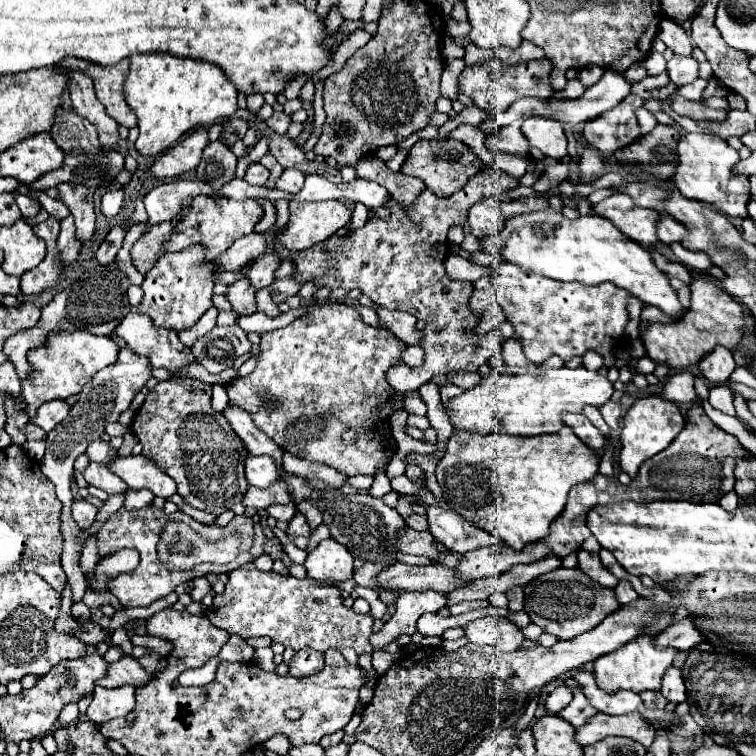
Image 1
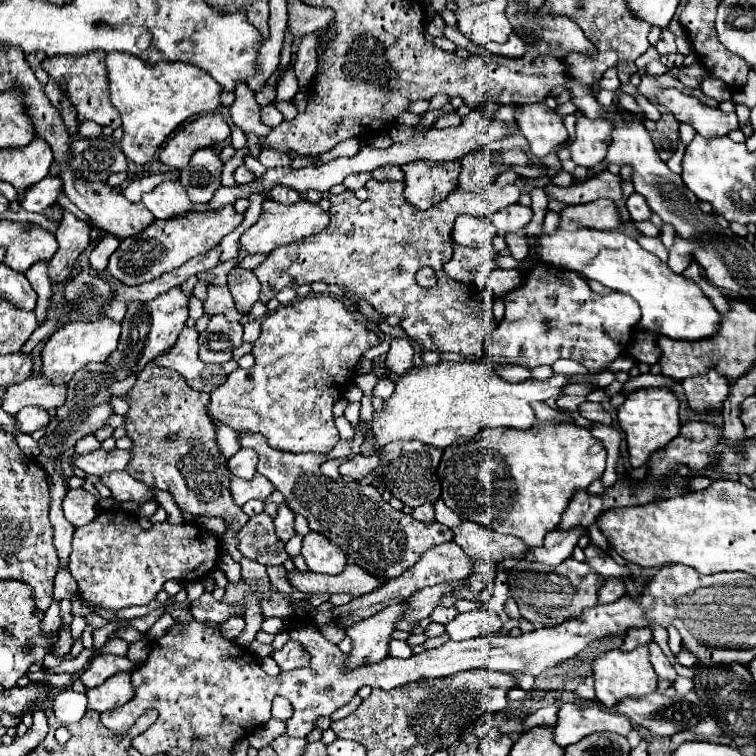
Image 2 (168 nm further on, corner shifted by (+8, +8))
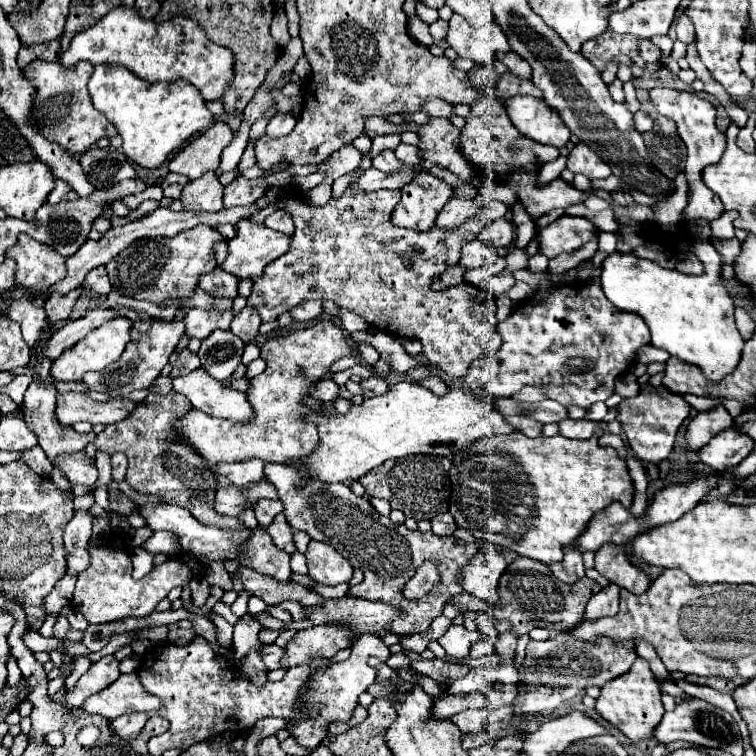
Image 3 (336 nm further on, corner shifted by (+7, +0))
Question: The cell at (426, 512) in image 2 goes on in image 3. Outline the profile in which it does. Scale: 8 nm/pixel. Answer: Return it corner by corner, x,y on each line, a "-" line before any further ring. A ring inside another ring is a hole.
442,513
442,515
434,517
430,523
432,523
432,531
434,531
436,535
452,535
454,529
456,529
454,519
450,517
450,513

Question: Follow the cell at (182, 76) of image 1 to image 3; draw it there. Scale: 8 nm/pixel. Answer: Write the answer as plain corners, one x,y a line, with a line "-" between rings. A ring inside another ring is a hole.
100,63
88,81
88,91
96,109
100,109
118,129
124,139
122,149
136,165
154,169
178,149
188,137
208,129
214,123
214,115
206,107
202,93
188,81
174,83
148,83
130,73
122,65

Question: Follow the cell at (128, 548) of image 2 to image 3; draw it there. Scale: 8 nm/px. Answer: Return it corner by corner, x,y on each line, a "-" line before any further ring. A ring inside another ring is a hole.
108,537
100,545
88,545
86,551
90,553
90,567
78,573
76,591
72,597
72,609
76,613
82,613
88,619
88,623
94,625
118,621
128,615
146,617
154,611
154,607
162,599
166,599
170,589
186,585
194,577
200,577
204,571
202,563
196,557
178,555
178,557
170,557
162,565
154,565
144,579
136,581
132,577
130,555
126,553
126,545
120,537

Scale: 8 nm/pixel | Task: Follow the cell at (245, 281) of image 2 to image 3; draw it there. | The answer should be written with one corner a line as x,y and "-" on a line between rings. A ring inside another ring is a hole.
246,305
240,313
234,315
234,321
230,325
230,331
240,337
244,343
250,343
254,341
254,337
258,335
258,327
260,327
262,319
258,315
258,311
250,305

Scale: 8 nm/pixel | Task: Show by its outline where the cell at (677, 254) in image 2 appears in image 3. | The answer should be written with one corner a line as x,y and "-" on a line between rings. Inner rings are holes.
724,211
718,219
712,221
712,233
722,233
722,239
734,237
734,225
732,225
732,221
736,217
738,215
734,211

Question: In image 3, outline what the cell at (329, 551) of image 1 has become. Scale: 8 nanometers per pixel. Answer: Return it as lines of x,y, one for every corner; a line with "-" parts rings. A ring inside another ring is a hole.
310,541
308,551
308,575
322,585
346,583
352,577
352,565
328,543

